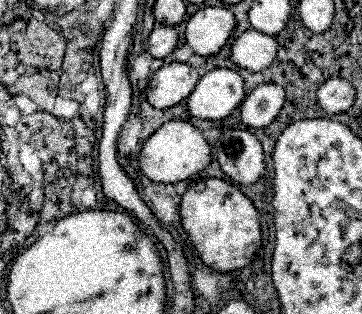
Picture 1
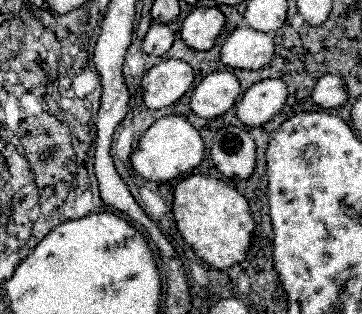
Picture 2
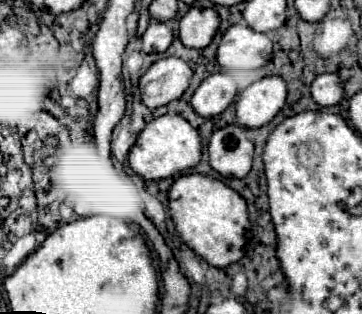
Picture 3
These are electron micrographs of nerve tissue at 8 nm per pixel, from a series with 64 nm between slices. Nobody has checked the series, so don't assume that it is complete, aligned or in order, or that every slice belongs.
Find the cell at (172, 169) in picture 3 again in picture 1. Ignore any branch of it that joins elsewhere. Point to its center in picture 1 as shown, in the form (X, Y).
(177, 150)

